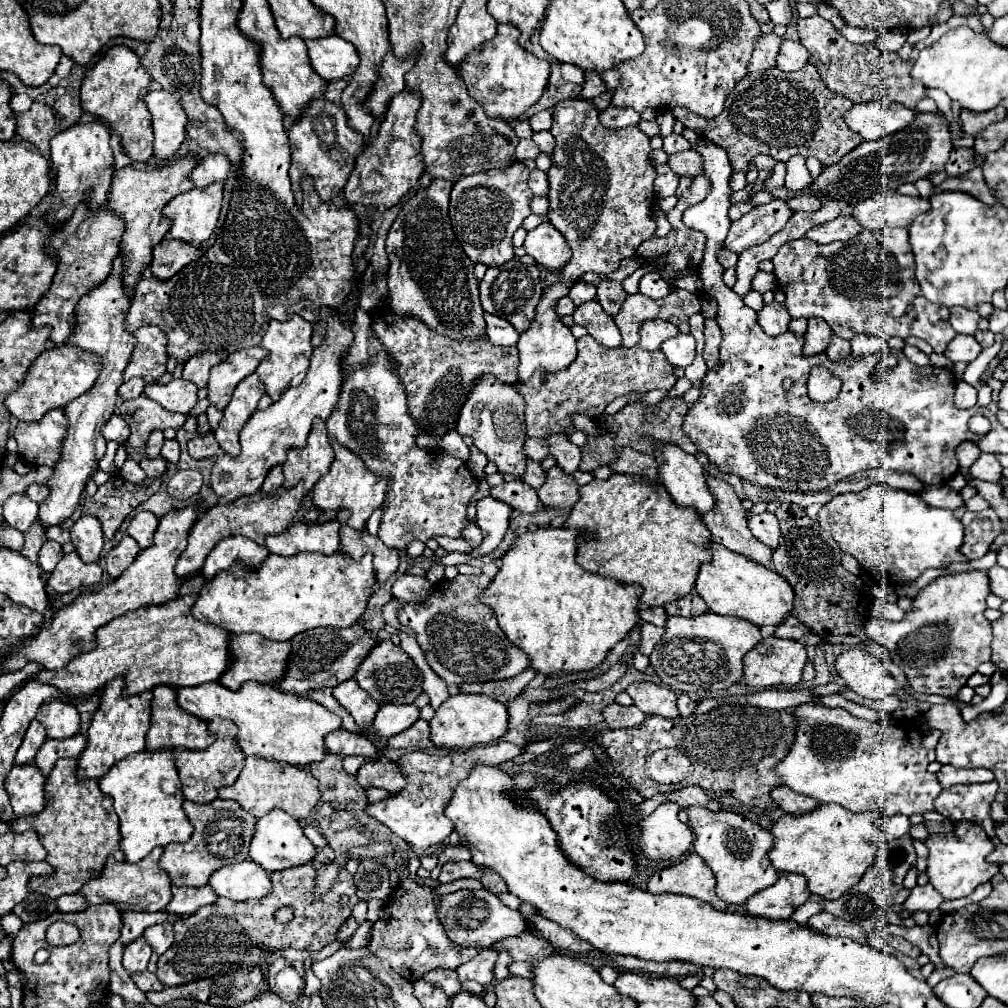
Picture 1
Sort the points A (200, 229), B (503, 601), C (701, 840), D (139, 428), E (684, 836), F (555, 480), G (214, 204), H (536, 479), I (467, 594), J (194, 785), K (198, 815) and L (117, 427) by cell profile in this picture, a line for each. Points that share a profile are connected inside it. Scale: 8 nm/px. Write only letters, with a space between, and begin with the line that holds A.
A G
B
C
D
E
F
H
I
J
K
L

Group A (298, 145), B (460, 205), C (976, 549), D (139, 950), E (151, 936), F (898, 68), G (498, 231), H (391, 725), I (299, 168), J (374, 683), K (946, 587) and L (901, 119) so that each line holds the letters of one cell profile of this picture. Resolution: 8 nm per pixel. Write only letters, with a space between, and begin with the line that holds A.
A I
B G
C
D
E
F
H
J
K
L

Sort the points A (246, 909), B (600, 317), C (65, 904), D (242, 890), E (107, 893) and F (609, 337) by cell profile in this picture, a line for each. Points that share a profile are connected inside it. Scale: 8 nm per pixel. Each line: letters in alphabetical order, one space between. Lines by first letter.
A
B F
C
D
E

